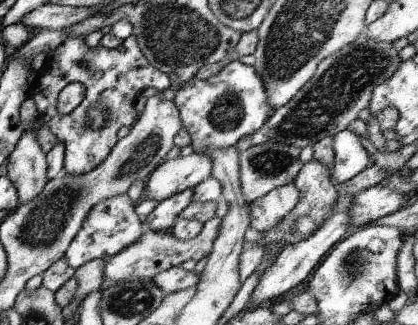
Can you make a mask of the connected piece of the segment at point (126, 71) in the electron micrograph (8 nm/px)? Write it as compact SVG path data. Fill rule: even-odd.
M71 36L63 38L52 52L46 56L44 65L40 67L37 77L33 82L27 83L27 97L39 107L38 115L49 126L51 133L61 140L64 145L64 158L62 167L67 175L81 175L89 170L95 169L109 155L111 148L118 140L115 134L120 127L129 127L135 119L135 109L133 103L136 98L147 87L156 90L168 90L171 76L157 71L143 57L136 39L133 36L125 38L116 48L106 48L97 44L95 47L87 47L84 43L85 36ZM77 82L84 87L84 96L81 102L68 114L60 115L55 110L57 93L67 83Z

